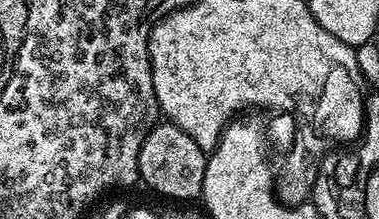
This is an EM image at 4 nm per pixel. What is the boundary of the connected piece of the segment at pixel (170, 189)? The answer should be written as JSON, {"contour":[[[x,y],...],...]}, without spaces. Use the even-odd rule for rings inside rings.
{"contour":[[[155,122],[142,136],[138,178],[158,195],[167,195],[170,199],[197,200],[204,185],[207,152],[202,151],[200,145],[196,145],[196,141],[192,141],[192,137],[188,137],[188,133],[184,133],[184,129],[180,129],[175,123],[161,122]]]}

